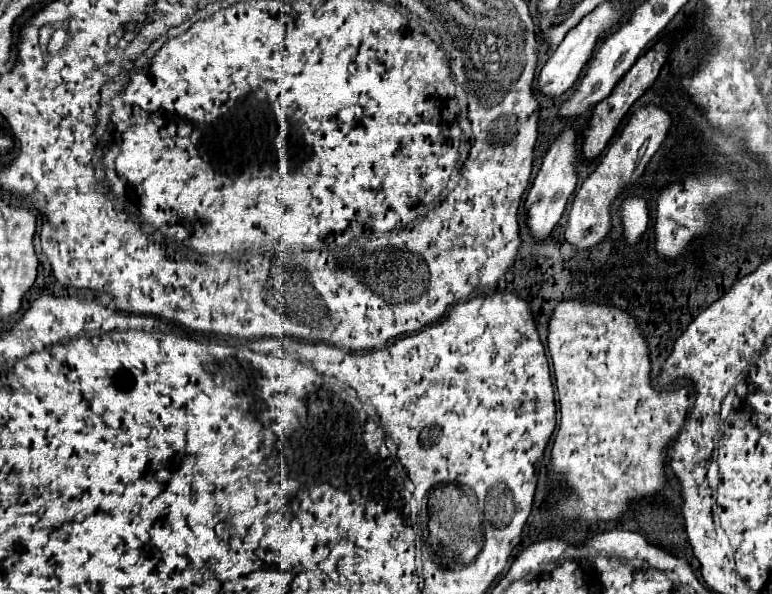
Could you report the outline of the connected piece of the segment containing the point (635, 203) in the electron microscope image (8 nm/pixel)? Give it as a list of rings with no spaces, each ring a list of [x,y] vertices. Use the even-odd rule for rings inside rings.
[[[631,197],[623,203],[621,209],[621,221],[625,227],[625,239],[629,245],[637,243],[641,239],[641,235],[647,229],[647,221],[649,221],[649,213],[647,213],[647,203],[645,199],[637,199]]]

